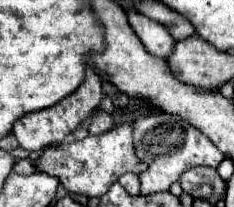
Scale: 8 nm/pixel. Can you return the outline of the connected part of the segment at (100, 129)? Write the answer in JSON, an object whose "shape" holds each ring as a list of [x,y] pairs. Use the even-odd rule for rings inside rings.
{"shape":[[[100,111],[100,113],[94,117],[92,125],[90,125],[90,135],[102,135],[102,133],[110,131],[112,127],[114,127],[114,121],[112,121],[112,117],[110,117],[108,113]]]}

